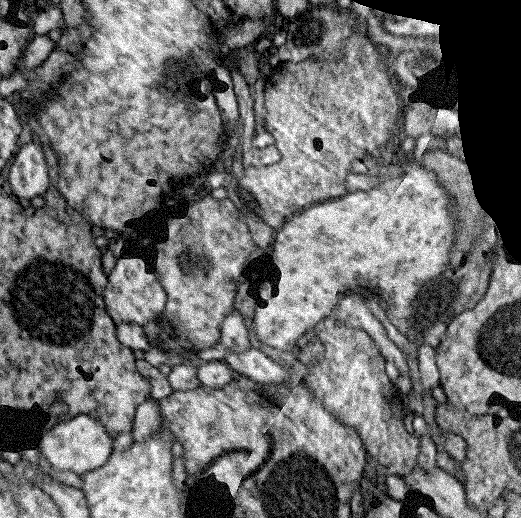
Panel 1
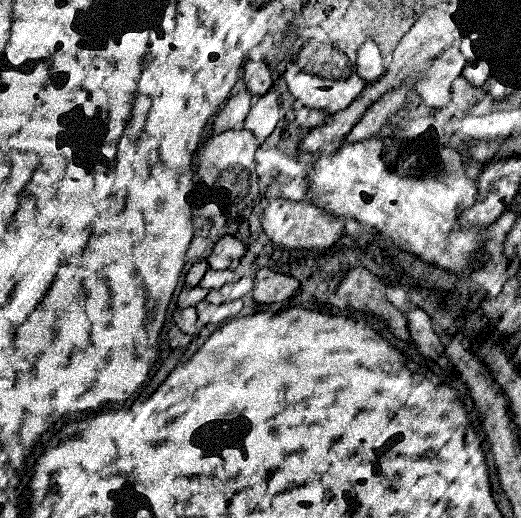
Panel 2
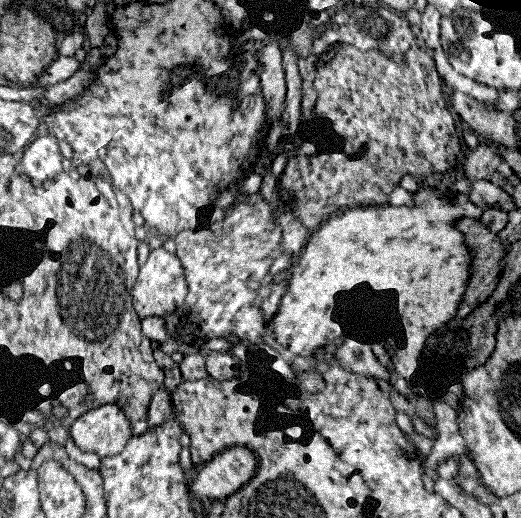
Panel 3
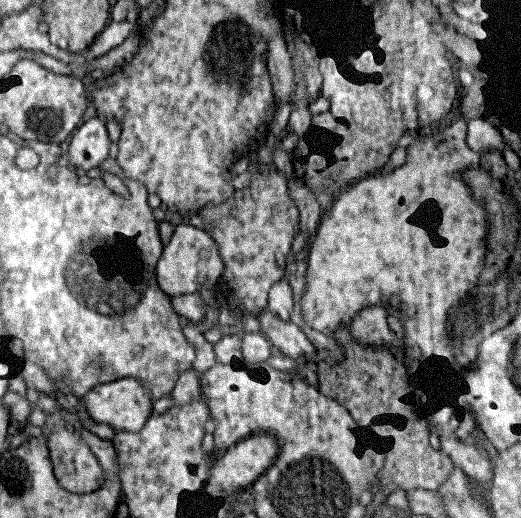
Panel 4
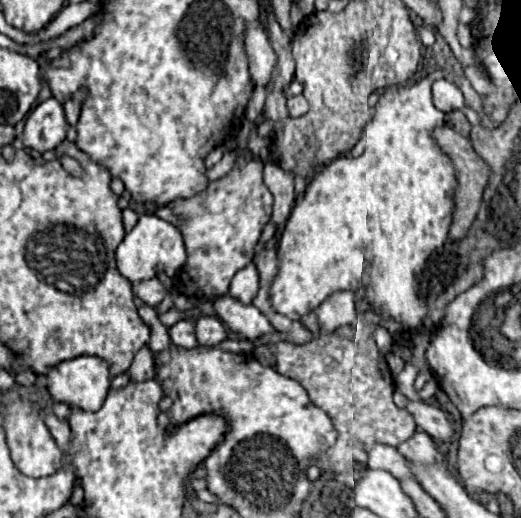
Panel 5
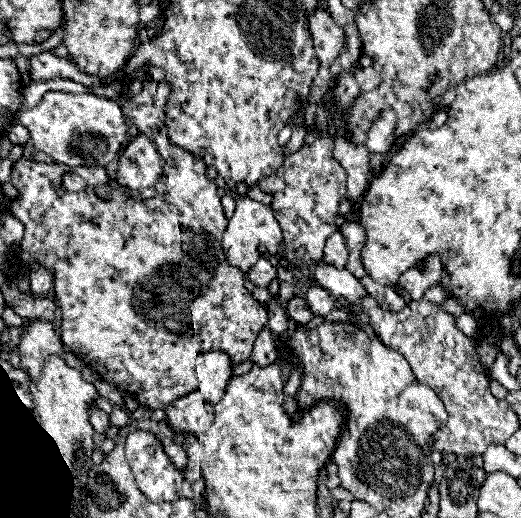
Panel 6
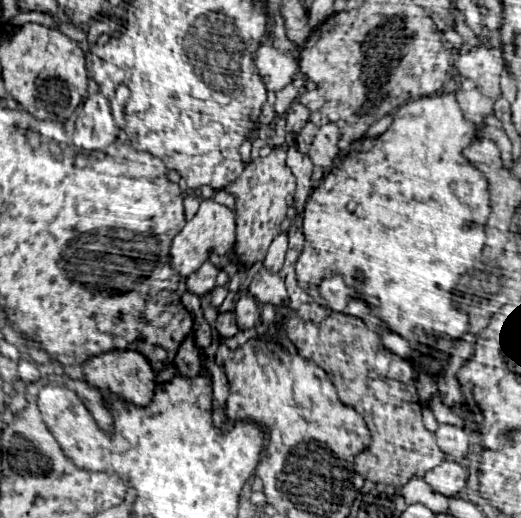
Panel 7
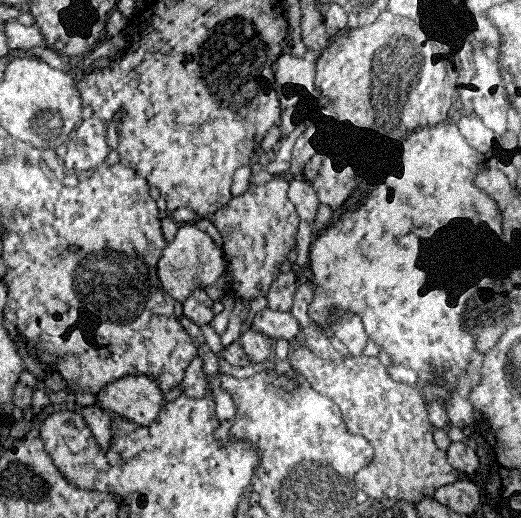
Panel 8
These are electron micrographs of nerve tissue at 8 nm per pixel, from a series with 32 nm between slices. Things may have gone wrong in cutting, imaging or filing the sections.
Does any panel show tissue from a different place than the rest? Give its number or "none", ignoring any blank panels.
2

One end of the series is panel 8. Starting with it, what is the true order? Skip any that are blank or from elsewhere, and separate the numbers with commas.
8, 7, 6, 5, 4, 3, 1

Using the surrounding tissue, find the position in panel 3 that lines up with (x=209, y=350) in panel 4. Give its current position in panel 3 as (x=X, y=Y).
(x=176, y=369)

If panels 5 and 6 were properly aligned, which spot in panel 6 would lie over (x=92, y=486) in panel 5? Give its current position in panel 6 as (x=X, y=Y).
(x=213, y=476)

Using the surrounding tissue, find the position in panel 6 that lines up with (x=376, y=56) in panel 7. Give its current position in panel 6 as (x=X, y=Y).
(x=428, y=30)

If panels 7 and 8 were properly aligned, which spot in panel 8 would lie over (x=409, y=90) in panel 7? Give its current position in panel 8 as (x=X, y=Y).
(x=418, y=117)

